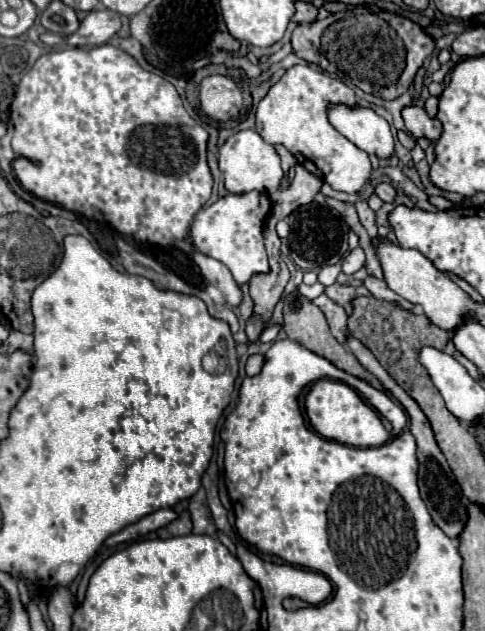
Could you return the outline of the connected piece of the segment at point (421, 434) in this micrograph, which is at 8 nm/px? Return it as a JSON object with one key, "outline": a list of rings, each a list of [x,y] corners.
{"outline":[[[349,337],[349,349],[351,349],[351,353],[357,357],[357,361],[359,361],[367,371],[371,371],[371,373],[381,381],[381,385],[405,407],[405,411],[407,411],[407,415],[409,415],[409,421],[411,421],[409,431],[411,431],[411,433],[415,435],[415,439],[417,439],[419,489],[421,489],[421,497],[423,497],[423,501],[425,501],[425,505],[427,505],[427,511],[431,513],[433,521],[437,523],[437,527],[439,527],[447,537],[451,537],[451,539],[457,541],[457,539],[461,537],[465,525],[467,525],[469,513],[467,513],[467,507],[463,505],[463,493],[459,493],[461,489],[459,489],[459,485],[455,483],[455,479],[453,479],[453,475],[451,475],[451,469],[449,469],[449,465],[447,465],[447,461],[445,461],[445,457],[443,457],[443,453],[441,453],[441,449],[439,449],[439,445],[437,445],[437,441],[435,441],[435,437],[433,437],[433,429],[431,429],[431,425],[429,425],[425,413],[423,413],[421,407],[395,383],[395,379],[381,367],[381,363],[373,357],[373,353],[371,353],[361,341]]]}

